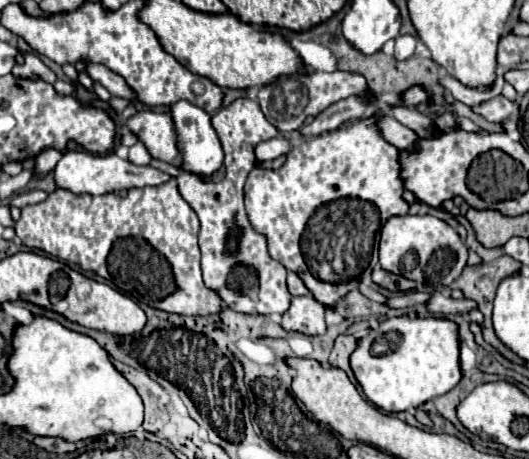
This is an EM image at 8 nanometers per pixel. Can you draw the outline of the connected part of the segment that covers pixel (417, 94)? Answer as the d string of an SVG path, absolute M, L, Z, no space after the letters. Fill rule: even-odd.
M413 85L405 89L401 95L401 101L397 101L397 105L405 105L405 107L417 107L417 105L427 105L427 103L429 103L429 93L421 85Z

